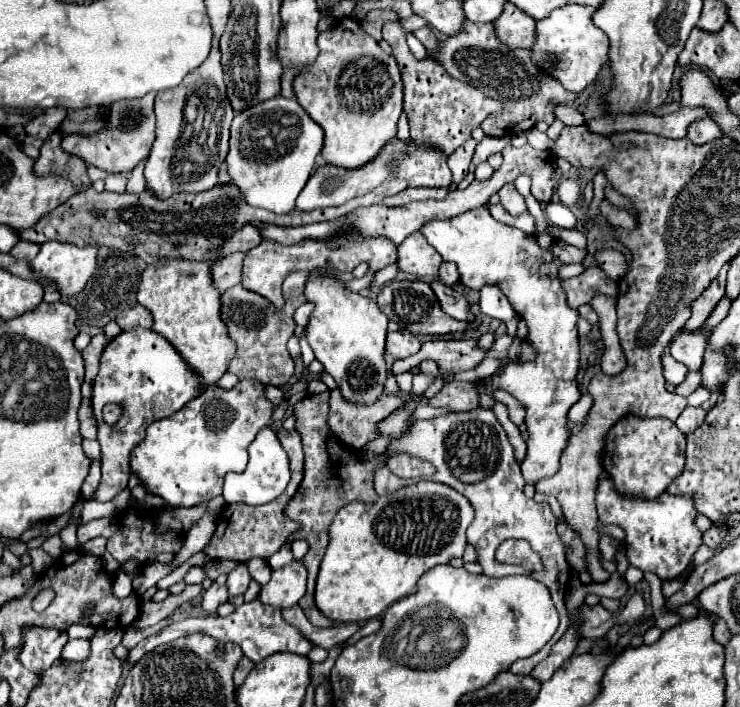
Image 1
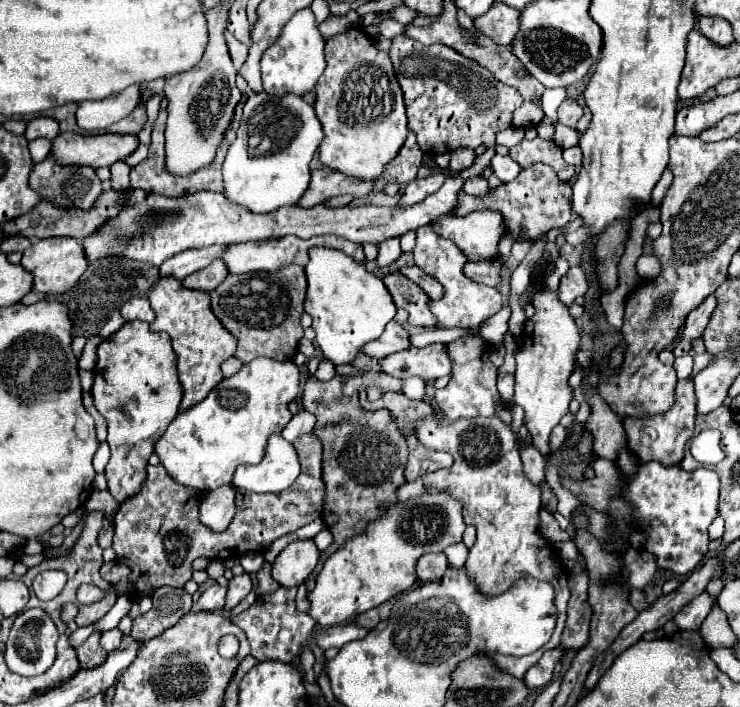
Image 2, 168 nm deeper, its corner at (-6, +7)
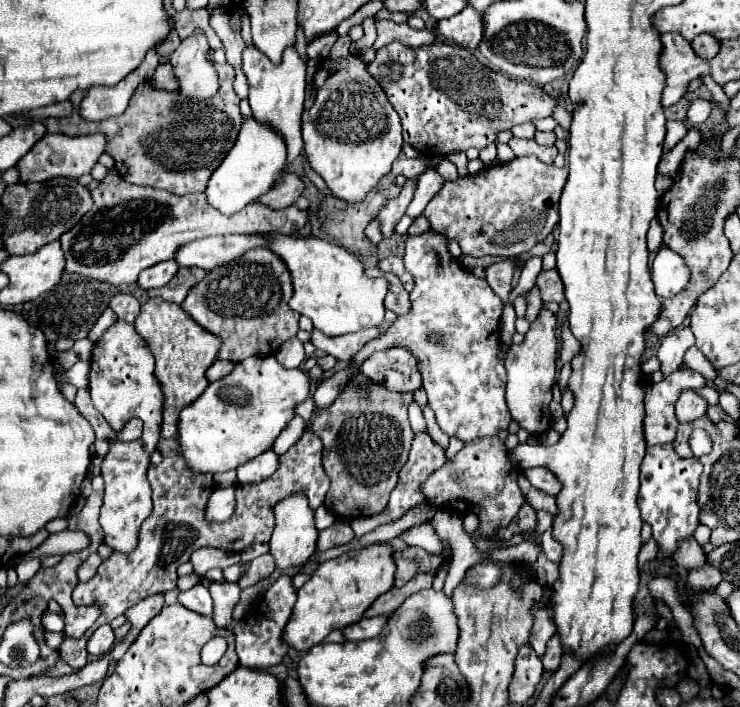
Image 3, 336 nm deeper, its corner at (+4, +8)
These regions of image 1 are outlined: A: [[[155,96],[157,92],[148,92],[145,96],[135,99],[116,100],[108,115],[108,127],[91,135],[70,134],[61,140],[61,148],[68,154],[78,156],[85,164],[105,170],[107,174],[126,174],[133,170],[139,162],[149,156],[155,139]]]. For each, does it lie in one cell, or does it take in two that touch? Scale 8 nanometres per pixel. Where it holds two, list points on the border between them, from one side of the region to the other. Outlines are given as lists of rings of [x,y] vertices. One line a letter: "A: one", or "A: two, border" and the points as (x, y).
A: one

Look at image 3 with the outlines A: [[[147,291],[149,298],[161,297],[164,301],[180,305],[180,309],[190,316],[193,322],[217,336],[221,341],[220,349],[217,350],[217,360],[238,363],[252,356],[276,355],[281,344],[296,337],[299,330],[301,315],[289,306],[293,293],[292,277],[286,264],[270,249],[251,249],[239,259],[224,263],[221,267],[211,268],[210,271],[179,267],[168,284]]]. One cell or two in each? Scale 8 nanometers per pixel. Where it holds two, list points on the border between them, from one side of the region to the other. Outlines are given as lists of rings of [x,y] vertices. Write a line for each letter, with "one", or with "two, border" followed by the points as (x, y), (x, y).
A: two, border (207, 271), (187, 292), (181, 304)

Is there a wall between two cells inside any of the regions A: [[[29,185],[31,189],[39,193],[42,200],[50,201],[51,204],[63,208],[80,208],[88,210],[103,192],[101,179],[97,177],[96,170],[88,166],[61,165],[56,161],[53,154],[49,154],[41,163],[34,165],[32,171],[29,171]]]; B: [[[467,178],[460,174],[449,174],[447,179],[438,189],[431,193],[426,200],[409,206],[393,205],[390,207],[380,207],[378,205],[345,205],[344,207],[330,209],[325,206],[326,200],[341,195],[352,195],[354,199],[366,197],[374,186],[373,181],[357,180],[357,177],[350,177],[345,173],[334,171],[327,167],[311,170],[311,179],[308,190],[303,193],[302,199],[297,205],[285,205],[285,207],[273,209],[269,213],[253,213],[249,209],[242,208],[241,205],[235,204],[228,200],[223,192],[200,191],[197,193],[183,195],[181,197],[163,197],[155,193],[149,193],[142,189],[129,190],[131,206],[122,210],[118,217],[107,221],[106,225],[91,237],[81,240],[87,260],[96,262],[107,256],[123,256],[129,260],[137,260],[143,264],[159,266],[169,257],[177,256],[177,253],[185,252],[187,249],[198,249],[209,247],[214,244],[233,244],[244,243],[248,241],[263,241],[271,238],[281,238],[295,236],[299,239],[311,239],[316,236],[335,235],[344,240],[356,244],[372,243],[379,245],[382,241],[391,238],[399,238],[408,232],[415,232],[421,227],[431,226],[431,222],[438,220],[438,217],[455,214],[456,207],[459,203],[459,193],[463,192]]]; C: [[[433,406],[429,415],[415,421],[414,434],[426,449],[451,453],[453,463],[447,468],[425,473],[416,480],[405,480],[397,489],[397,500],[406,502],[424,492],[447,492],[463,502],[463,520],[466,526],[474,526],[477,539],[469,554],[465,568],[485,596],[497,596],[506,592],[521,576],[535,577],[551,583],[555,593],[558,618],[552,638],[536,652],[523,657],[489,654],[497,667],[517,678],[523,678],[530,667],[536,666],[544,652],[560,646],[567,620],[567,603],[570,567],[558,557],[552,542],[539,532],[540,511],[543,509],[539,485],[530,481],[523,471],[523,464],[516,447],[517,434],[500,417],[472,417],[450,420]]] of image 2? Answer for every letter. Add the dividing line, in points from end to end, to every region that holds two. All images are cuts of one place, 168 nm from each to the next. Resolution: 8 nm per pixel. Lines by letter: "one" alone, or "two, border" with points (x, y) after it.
A: one
B: two, border (324, 204), (315, 204), (311, 207), (297, 205)
C: one

